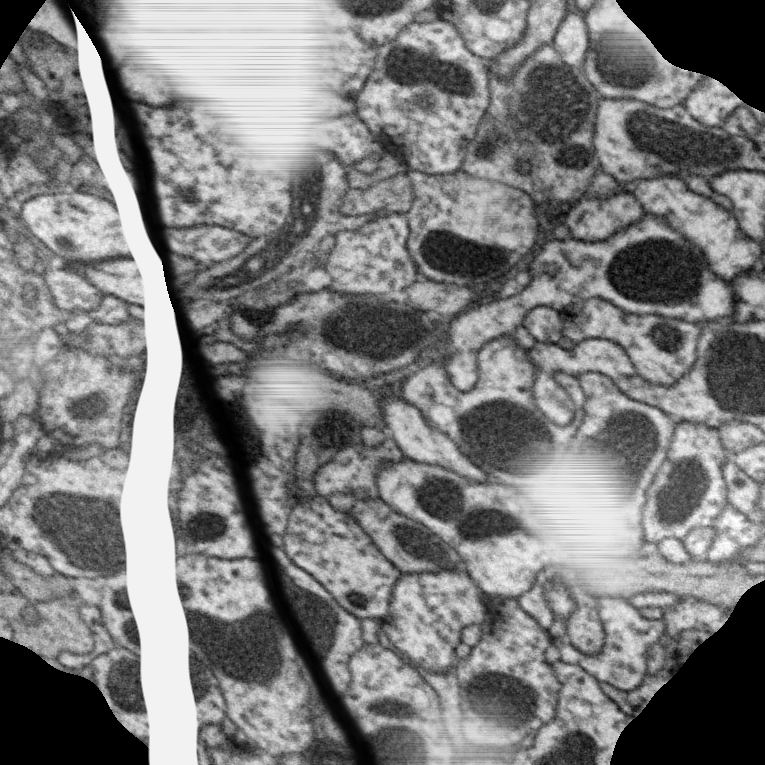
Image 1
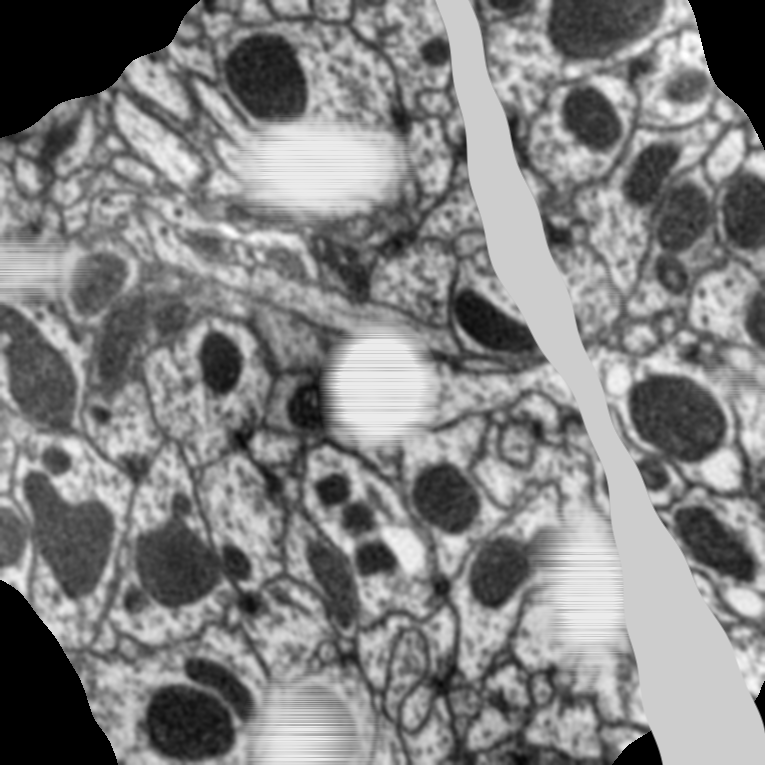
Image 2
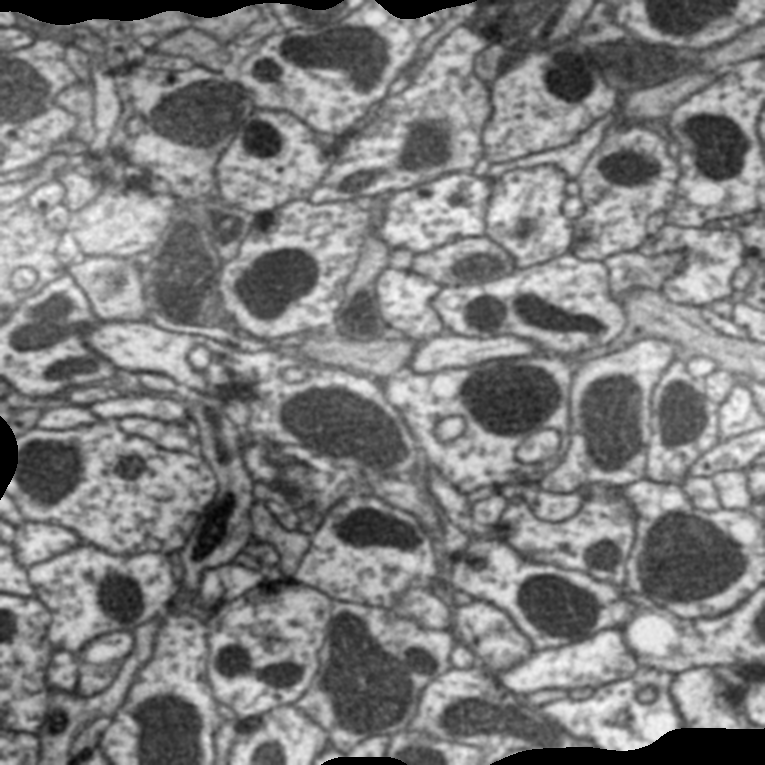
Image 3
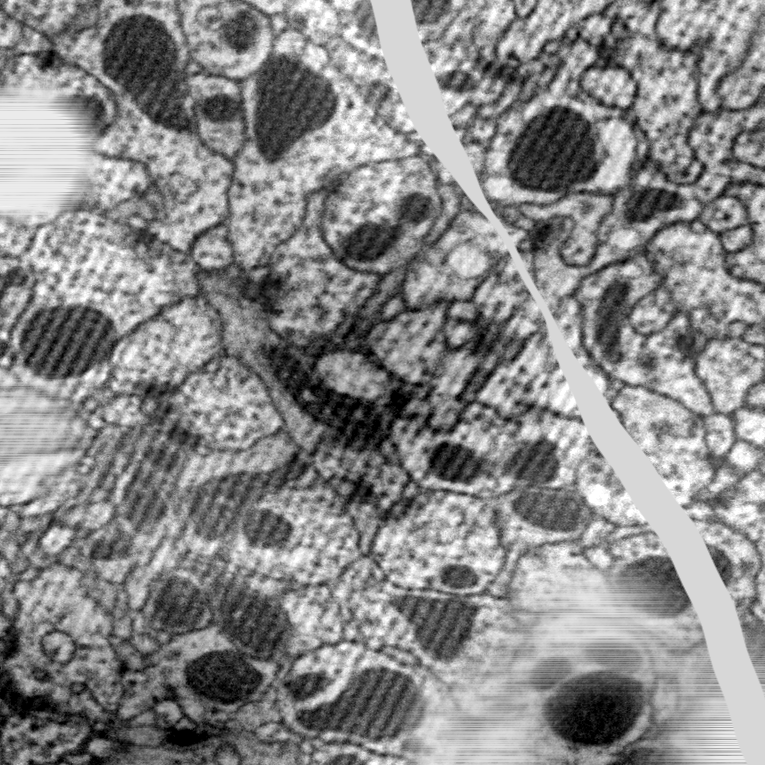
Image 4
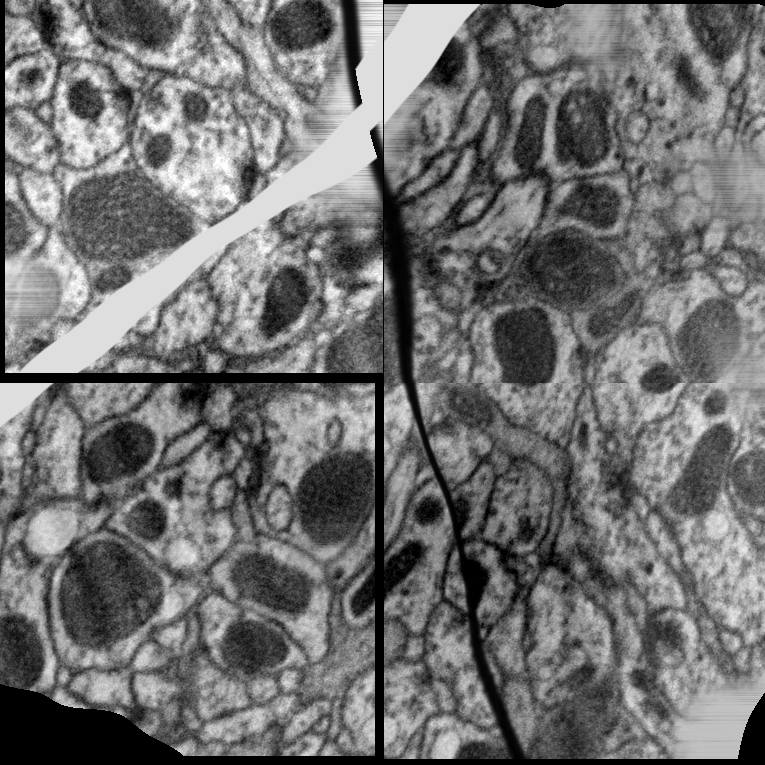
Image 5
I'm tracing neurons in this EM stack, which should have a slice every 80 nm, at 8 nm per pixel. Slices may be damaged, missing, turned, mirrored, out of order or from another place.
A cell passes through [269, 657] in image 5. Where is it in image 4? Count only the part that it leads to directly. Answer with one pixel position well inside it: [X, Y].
[691, 262]

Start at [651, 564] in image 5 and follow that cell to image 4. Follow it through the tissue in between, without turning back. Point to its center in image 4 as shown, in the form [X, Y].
[467, 642]

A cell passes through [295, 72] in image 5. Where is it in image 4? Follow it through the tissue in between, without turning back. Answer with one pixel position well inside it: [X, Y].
[99, 182]

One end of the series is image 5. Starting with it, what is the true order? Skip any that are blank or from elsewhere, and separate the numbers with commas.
5, 3, 1, 2, 4

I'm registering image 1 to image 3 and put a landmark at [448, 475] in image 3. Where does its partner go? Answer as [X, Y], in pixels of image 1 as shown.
[487, 334]

